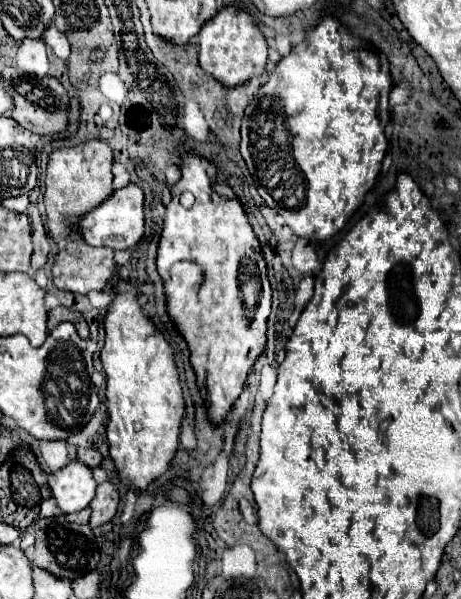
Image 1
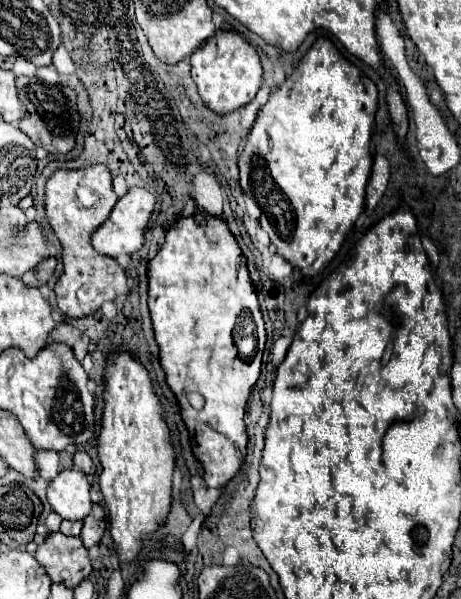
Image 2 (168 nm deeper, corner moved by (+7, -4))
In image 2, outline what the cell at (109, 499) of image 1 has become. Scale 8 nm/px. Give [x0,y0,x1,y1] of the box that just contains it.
[80,504,106,548]

